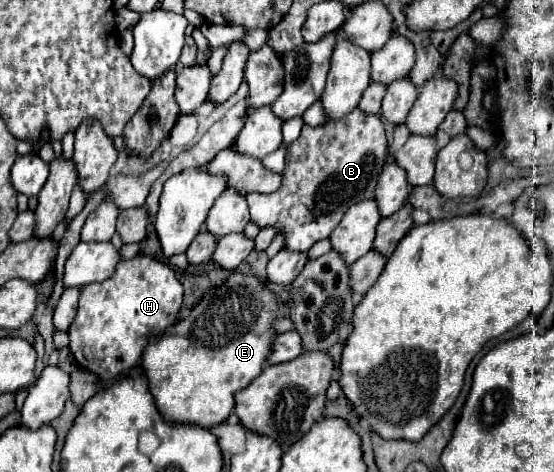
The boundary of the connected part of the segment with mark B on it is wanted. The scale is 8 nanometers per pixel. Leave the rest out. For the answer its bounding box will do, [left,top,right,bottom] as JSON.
[246,107,388,251]

